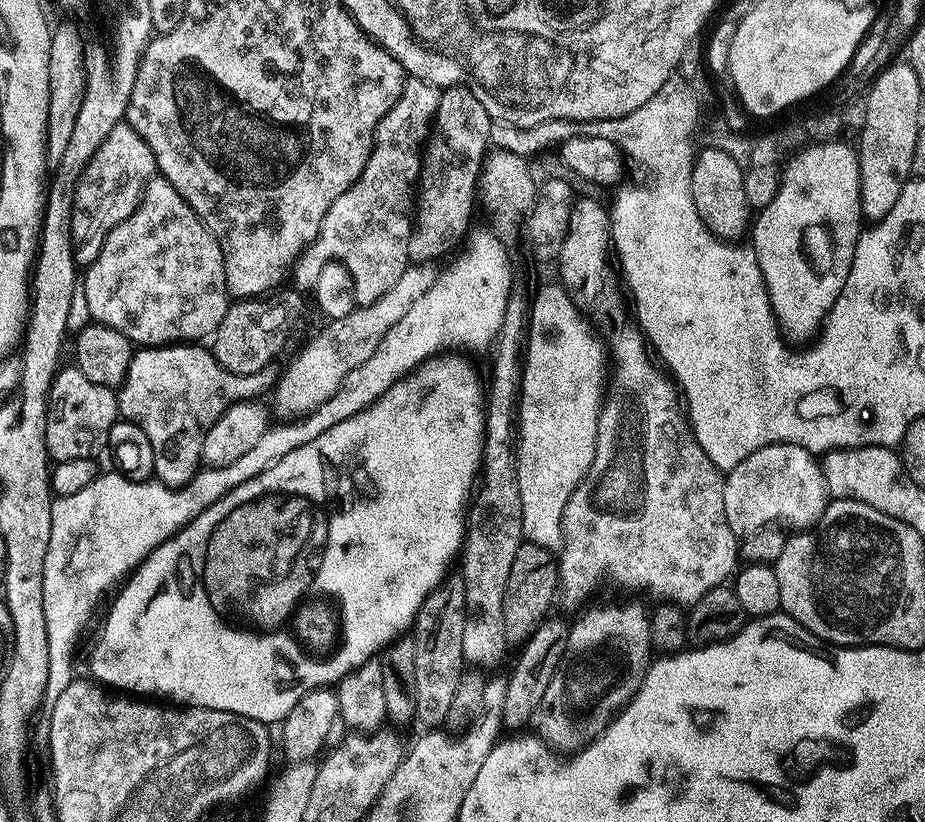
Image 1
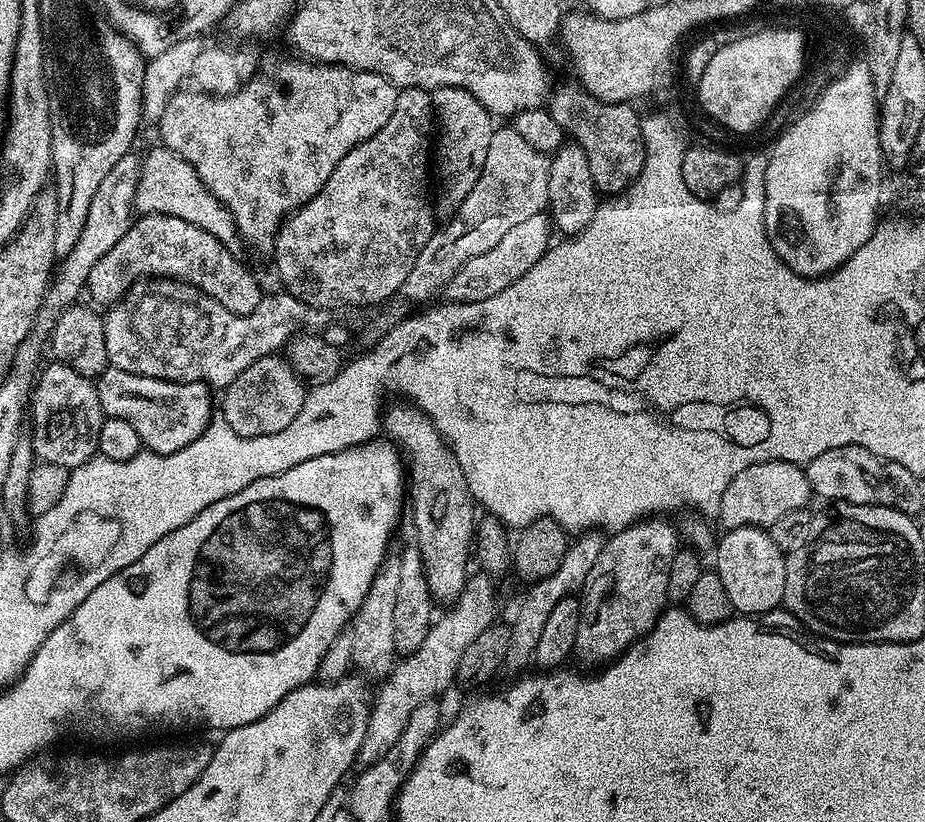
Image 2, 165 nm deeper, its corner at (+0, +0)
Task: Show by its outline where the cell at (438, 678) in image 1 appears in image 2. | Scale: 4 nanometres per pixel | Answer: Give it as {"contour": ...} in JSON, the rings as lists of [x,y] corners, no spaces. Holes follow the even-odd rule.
{"contour":[[[411,402],[392,404],[383,409],[382,432],[391,443],[395,444],[406,465],[406,488],[410,493],[410,512],[412,524],[416,527],[415,547],[420,549],[422,562],[426,570],[426,582],[432,591],[433,601],[451,602],[462,594],[464,584],[468,581],[470,569],[468,559],[474,556],[474,537],[478,532],[478,505],[473,500],[466,486],[466,477],[462,475],[462,466],[454,458],[452,446],[436,428],[436,423],[426,413]]]}

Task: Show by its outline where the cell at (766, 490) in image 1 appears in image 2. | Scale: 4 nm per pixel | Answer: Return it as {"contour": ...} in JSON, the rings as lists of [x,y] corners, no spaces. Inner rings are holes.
{"contour":[[[771,460],[770,462],[758,462],[754,466],[746,466],[730,486],[726,486],[726,494],[722,494],[722,506],[720,507],[719,523],[725,525],[725,529],[746,528],[749,526],[769,526],[778,521],[778,518],[790,511],[803,509],[808,503],[808,496],[813,495],[812,487],[808,484],[808,473],[801,465]]]}

